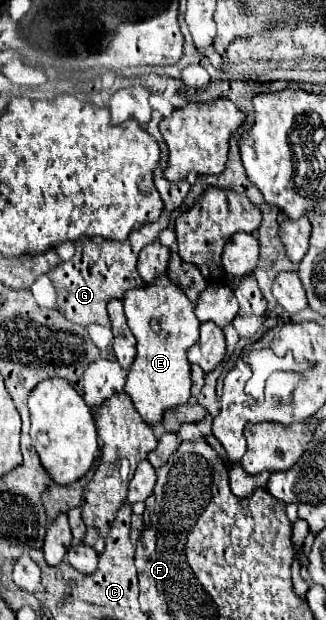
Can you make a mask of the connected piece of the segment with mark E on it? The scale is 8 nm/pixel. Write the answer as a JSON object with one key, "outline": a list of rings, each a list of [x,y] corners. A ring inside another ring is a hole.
{"outline":[[[161,276],[153,286],[143,286],[139,290],[129,290],[123,298],[125,306],[125,316],[129,322],[129,328],[133,336],[137,338],[137,356],[129,368],[127,380],[125,380],[125,394],[133,400],[137,412],[141,414],[143,422],[149,426],[155,426],[163,420],[165,410],[181,406],[189,400],[189,388],[191,388],[191,378],[189,378],[189,360],[187,360],[187,348],[195,344],[199,338],[199,320],[193,314],[193,304],[191,300],[175,286],[167,276]],[[151,322],[159,322],[159,330],[155,332],[151,328]]]}

